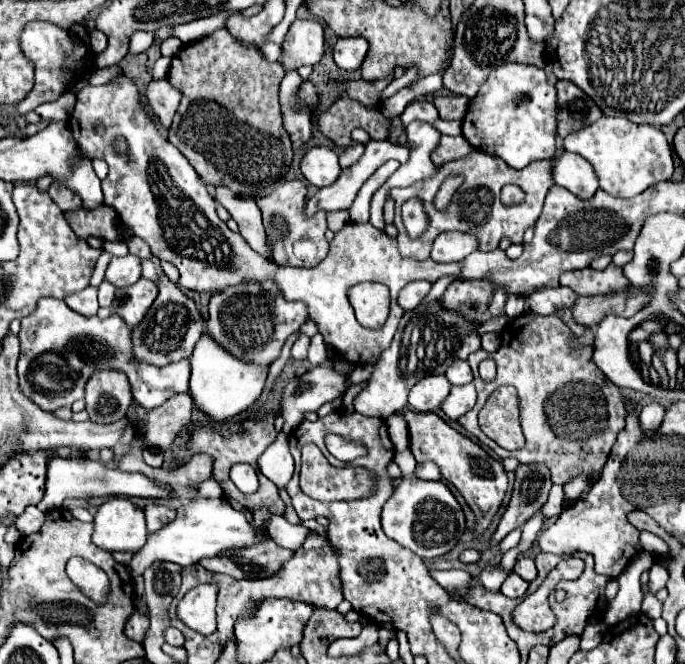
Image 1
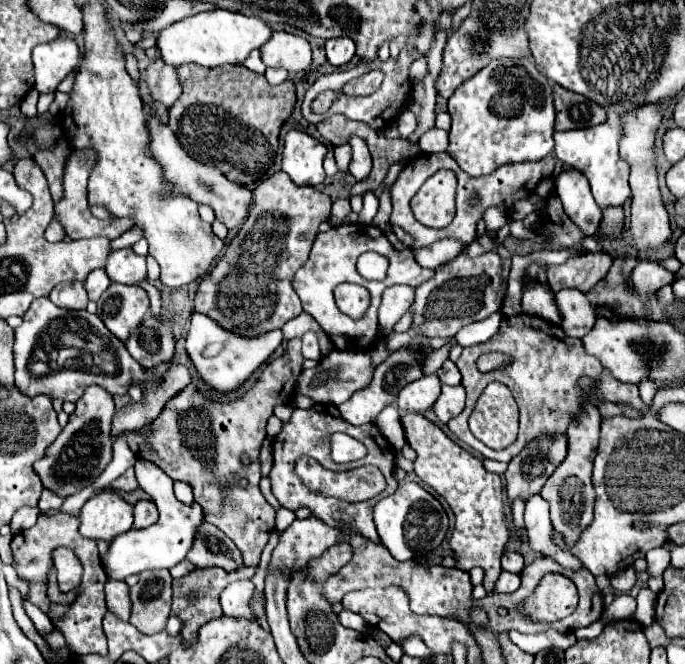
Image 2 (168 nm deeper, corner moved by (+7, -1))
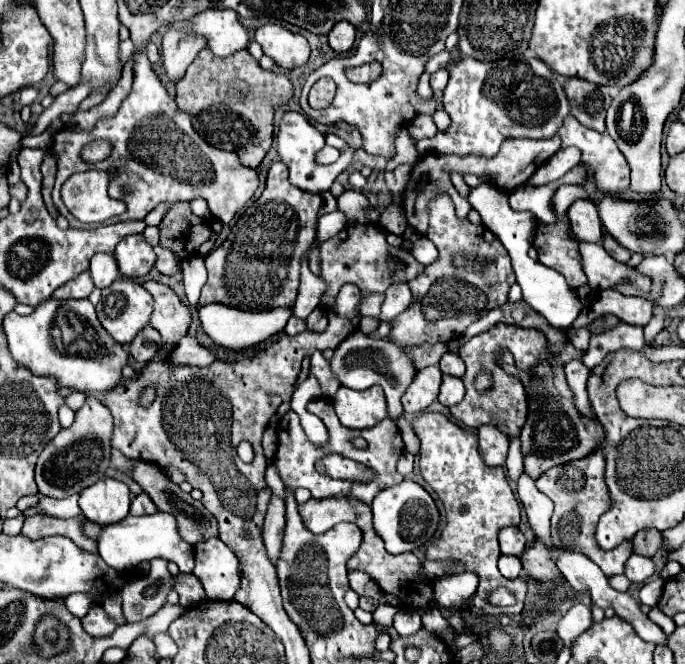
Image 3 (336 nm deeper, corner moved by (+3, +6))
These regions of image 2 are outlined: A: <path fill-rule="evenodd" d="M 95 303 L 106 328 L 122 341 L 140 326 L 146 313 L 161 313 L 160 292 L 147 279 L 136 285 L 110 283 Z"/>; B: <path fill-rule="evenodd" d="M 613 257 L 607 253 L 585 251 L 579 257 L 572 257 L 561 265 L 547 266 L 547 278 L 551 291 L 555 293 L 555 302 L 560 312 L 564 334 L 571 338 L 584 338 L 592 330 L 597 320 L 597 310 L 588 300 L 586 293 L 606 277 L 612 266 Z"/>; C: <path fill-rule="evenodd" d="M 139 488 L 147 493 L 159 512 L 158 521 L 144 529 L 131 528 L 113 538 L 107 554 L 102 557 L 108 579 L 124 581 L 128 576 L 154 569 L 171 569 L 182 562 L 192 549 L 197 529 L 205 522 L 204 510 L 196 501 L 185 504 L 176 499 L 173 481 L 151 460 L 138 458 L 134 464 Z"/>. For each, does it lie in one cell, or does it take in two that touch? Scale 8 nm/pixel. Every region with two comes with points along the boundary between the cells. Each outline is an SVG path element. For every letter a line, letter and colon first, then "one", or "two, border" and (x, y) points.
A: two, border (139, 284), (146, 293), (150, 311)
B: two, border (554, 292), (570, 287), (585, 293)
C: one

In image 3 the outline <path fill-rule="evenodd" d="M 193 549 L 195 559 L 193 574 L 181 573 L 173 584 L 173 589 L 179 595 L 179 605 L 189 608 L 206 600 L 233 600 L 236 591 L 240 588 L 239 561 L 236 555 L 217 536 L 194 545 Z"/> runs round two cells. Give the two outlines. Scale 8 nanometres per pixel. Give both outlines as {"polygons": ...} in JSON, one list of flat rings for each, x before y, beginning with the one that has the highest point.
{"polygons":[[[217,536,193,546,194,576,204,586,207,600,233,600,240,588,239,561]],[[194,574,178,575,173,584,173,589,178,592,179,605,189,608,189,606,196,606,206,601,206,593,204,592,204,586,194,576]]]}

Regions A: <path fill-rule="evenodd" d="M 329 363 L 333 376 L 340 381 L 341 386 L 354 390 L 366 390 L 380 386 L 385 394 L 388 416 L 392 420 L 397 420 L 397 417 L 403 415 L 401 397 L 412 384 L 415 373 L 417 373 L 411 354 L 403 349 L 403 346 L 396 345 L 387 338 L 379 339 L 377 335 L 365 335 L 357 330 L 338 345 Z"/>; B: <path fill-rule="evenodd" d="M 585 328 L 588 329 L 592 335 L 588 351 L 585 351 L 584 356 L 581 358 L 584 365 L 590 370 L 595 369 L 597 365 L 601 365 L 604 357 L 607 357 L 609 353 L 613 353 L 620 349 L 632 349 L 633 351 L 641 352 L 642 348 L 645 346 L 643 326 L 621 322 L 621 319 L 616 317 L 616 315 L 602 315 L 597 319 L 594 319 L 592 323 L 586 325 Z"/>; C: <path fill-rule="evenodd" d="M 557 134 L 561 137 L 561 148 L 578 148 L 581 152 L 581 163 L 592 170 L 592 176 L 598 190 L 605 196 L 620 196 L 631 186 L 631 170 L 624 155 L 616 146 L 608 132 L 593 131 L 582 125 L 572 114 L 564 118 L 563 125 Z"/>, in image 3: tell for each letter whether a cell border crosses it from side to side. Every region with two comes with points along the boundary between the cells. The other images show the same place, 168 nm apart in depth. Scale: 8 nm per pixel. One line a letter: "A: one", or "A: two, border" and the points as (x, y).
A: one
B: two, border (621, 322), (607, 331), (592, 334)
C: one

